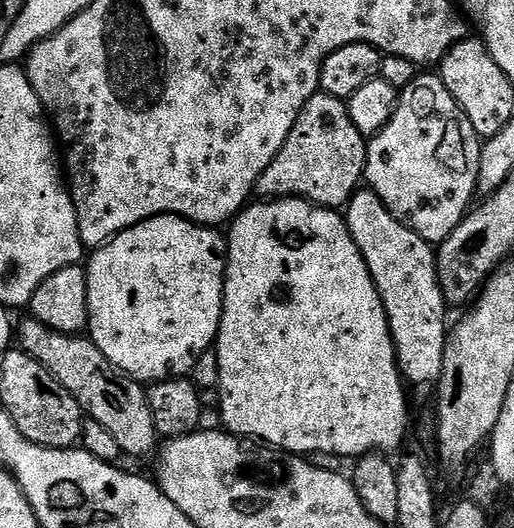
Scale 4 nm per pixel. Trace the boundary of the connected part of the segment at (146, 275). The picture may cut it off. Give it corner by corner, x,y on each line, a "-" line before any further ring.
157,215
146,219
142,223
132,225
124,229
120,234
109,239
101,247
93,252
94,255
85,264
86,280
88,281
88,338
94,342
96,349
116,365
128,377
132,377
137,383
153,385
162,382
163,379
180,379
189,376
190,370
198,362
207,358
206,350
215,346
220,321
222,320
222,298
224,297
224,285
226,284
226,244
221,230
213,227
203,227
201,223
189,223
187,219
181,219
178,215

